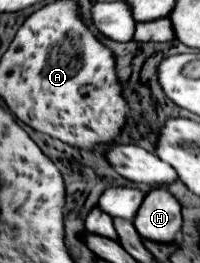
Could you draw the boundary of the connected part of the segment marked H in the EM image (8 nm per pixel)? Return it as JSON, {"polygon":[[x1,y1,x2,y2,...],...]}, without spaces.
{"polygon":[[153,188,143,196,143,202,133,218,135,230,153,242,173,242,173,236,181,230,181,206,179,202,169,194,167,188]]}

